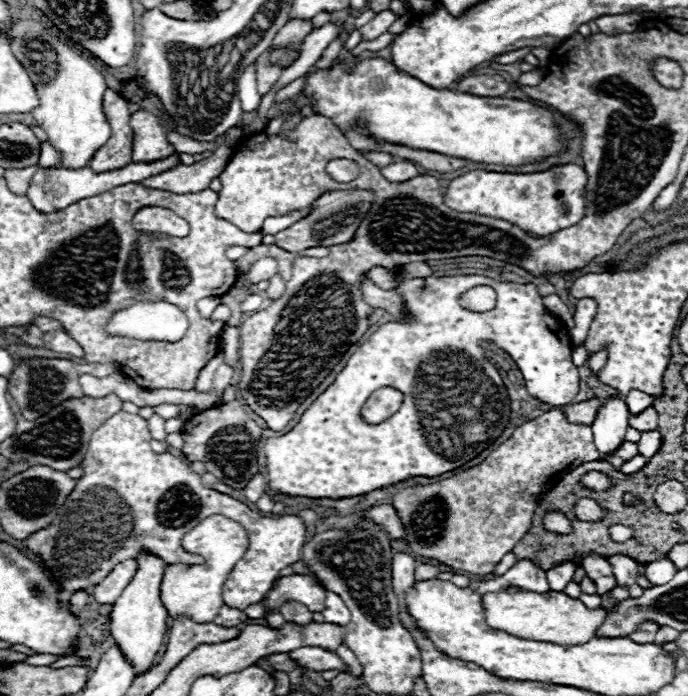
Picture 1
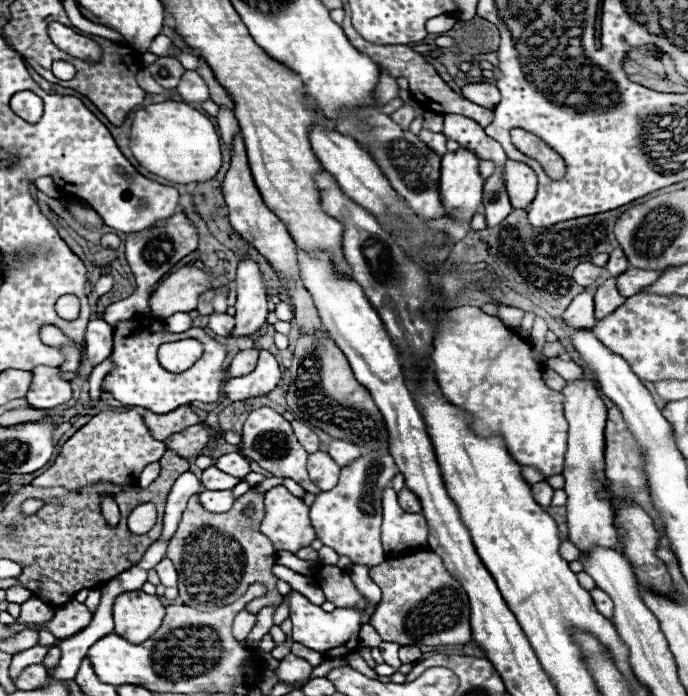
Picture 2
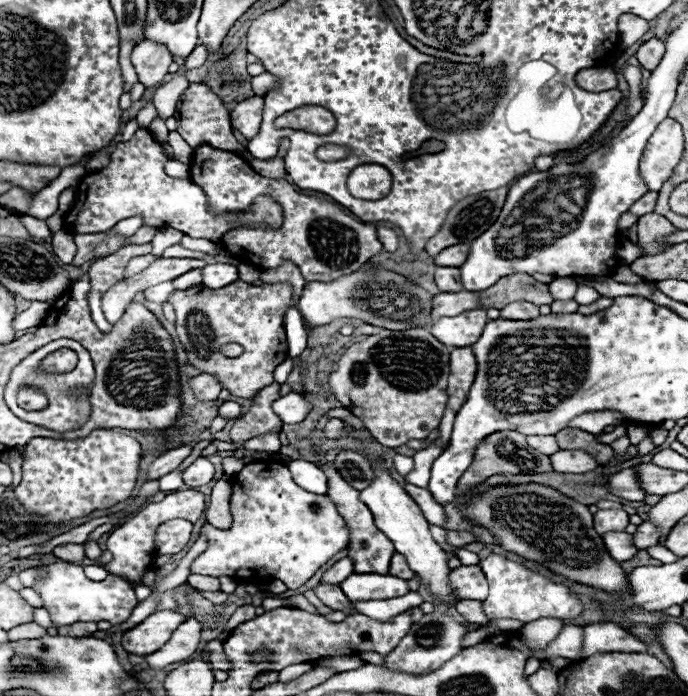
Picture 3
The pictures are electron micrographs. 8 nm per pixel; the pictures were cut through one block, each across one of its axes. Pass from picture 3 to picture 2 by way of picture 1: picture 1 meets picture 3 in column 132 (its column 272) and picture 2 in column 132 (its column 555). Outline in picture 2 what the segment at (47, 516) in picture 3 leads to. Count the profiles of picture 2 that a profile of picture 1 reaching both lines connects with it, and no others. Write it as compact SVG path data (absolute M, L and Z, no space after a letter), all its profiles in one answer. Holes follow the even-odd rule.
M144 317L131 318L119 322L113 331L113 349L110 360L114 364L112 372L104 378L104 390L110 392L118 402L124 406L144 406L152 412L164 414L170 412L182 404L190 404L194 400L200 402L216 402L220 398L220 386L224 384L224 358L226 358L226 346L220 344L216 338L208 336L202 328L190 328L182 334L168 334L163 330L162 322L159 320ZM184 338L196 338L204 342L204 354L202 358L180 374L170 374L164 370L156 358L158 346L166 342L176 342Z

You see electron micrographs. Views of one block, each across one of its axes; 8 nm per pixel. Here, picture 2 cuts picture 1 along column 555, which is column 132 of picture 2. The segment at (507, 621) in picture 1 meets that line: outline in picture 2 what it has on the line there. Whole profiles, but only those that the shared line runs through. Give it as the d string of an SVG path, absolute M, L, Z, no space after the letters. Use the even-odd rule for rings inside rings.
M142 590L124 592L112 606L114 632L132 644L140 644L160 628L164 618L164 604L158 596Z

